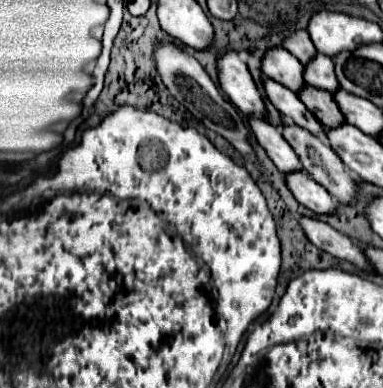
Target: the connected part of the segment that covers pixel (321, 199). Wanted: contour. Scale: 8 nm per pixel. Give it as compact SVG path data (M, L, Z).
M303 171L301 173L291 173L287 175L287 185L291 189L291 193L295 195L295 199L311 209L317 215L335 215L337 213L337 201L331 199L331 195L315 181L311 181L311 177L307 177Z

